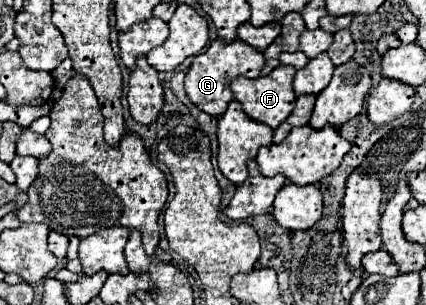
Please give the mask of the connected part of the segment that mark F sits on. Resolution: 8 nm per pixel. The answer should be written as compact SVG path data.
M278 66L268 76L260 76L260 78L254 78L254 80L240 76L240 78L230 82L230 90L234 94L234 100L242 104L242 110L248 118L262 122L262 124L268 124L270 128L276 128L294 110L294 104L296 104L296 94L292 90L294 74L296 74L294 68Z

